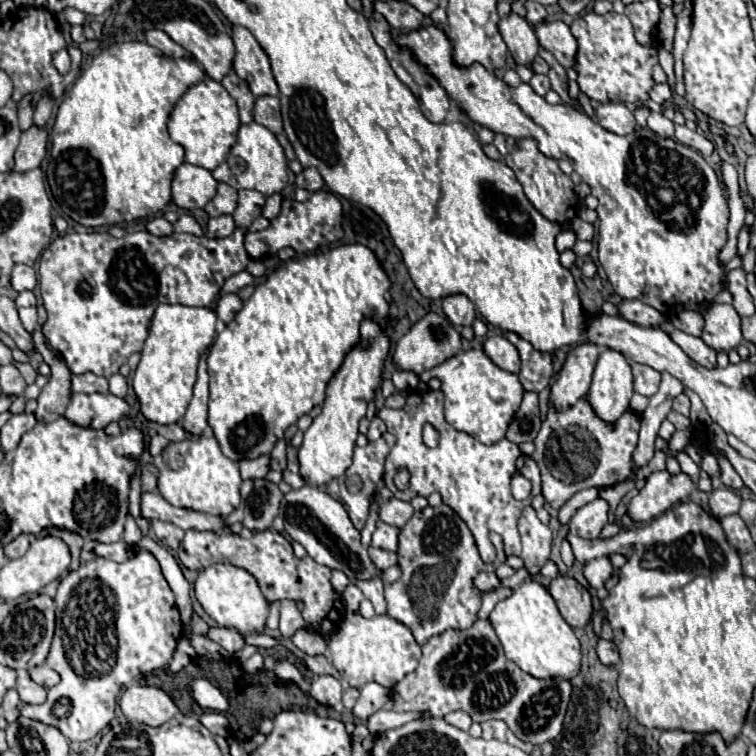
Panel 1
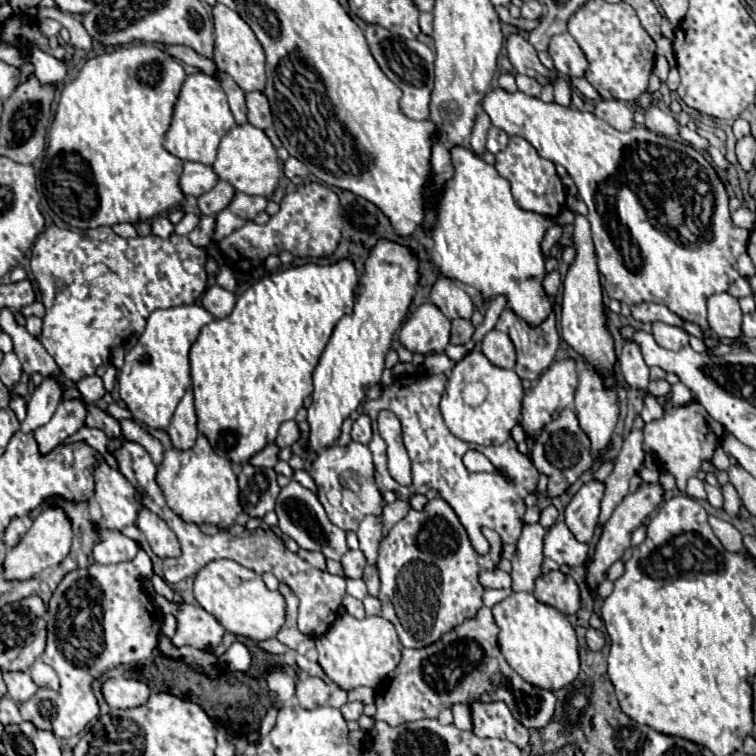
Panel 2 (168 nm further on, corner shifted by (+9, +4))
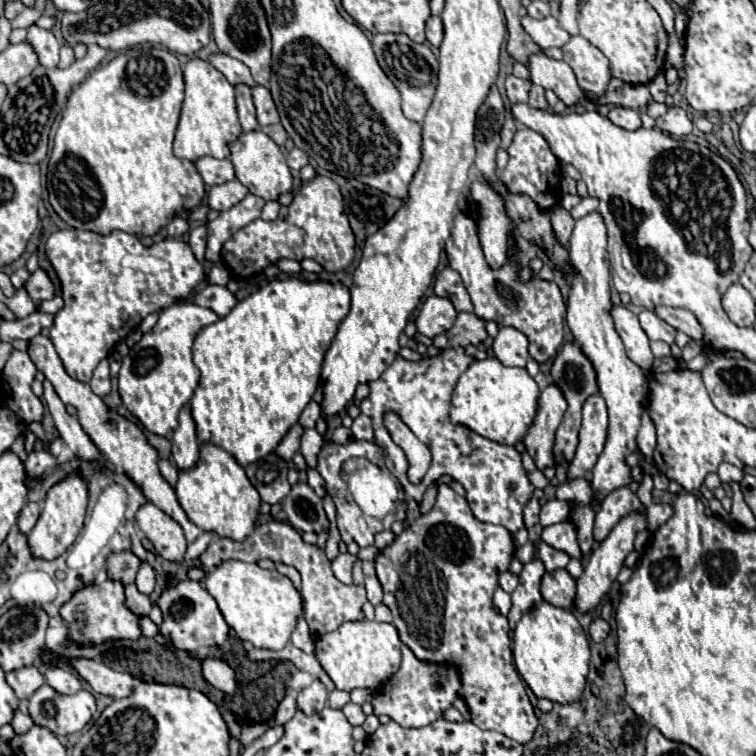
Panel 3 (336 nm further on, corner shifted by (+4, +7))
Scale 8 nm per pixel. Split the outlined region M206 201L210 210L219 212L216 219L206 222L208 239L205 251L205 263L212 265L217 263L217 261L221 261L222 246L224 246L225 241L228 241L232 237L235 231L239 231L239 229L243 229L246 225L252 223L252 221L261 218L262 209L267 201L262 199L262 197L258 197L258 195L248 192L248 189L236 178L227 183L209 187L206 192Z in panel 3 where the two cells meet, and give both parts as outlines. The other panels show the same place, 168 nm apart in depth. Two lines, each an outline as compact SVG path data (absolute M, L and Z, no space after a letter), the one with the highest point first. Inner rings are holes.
M235 178L227 183L209 187L206 192L206 201L210 210L227 211L240 203L247 193L248 189Z
M248 192L246 197L227 211L219 212L216 219L207 221L208 239L205 251L205 263L214 264L221 261L222 246L235 231L261 218L261 212L267 203L262 197Z

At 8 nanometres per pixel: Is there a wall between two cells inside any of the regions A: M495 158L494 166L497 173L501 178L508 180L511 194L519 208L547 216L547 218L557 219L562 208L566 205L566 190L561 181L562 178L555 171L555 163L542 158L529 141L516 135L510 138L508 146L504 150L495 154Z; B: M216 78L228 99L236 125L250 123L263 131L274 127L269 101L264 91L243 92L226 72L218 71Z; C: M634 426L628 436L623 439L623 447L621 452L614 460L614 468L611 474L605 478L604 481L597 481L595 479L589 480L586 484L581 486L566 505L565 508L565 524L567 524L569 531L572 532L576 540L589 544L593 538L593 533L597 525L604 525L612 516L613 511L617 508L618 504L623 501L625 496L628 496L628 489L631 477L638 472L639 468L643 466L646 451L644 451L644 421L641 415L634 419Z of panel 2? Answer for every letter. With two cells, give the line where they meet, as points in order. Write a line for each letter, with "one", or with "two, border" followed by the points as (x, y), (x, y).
A: one
B: two, border (246, 93), (245, 107), (248, 122)
C: two, border (604, 481), (605, 487), (599, 502), (598, 523)

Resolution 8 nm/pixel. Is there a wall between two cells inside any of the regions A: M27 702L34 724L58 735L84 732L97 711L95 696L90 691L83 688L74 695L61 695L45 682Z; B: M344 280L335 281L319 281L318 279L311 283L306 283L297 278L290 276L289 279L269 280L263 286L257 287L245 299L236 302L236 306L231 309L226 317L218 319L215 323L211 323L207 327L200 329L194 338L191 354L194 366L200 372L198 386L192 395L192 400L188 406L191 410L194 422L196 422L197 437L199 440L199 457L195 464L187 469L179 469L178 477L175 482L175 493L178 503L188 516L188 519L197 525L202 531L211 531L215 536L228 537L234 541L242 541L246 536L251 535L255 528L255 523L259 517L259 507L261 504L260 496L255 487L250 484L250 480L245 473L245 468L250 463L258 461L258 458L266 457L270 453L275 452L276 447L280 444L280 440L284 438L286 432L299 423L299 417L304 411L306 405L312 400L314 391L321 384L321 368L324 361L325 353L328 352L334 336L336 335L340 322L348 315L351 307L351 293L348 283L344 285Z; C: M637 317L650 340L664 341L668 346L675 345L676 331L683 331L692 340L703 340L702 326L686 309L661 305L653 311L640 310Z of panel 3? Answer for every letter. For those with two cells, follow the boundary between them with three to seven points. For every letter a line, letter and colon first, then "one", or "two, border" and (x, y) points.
A: one
B: two, border (199, 442), (209, 441), (221, 446), (244, 468)
C: two, border (653, 310), (660, 318), (677, 330)

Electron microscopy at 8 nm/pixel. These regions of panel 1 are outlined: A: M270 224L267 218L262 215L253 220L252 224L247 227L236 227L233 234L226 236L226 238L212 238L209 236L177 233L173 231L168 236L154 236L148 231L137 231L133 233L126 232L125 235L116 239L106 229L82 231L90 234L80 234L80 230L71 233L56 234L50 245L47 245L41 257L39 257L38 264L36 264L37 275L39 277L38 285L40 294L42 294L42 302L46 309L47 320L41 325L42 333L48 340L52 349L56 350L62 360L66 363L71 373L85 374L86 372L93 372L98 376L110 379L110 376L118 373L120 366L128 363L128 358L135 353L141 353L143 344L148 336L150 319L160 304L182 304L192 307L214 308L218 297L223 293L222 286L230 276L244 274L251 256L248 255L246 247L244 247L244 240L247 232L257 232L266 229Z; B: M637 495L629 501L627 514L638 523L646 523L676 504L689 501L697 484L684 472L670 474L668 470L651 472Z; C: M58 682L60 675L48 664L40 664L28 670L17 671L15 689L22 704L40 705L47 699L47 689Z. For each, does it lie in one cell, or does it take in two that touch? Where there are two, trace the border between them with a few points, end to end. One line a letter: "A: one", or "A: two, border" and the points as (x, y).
A: one
B: one
C: two, border (27, 670), (27, 673), (46, 689)

